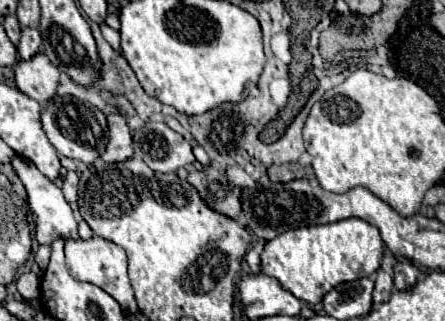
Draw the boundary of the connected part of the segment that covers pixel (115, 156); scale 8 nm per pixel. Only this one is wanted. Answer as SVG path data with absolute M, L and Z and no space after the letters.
M123 114L107 116L109 120L109 144L101 156L105 162L125 162L133 158L133 142L127 120Z

